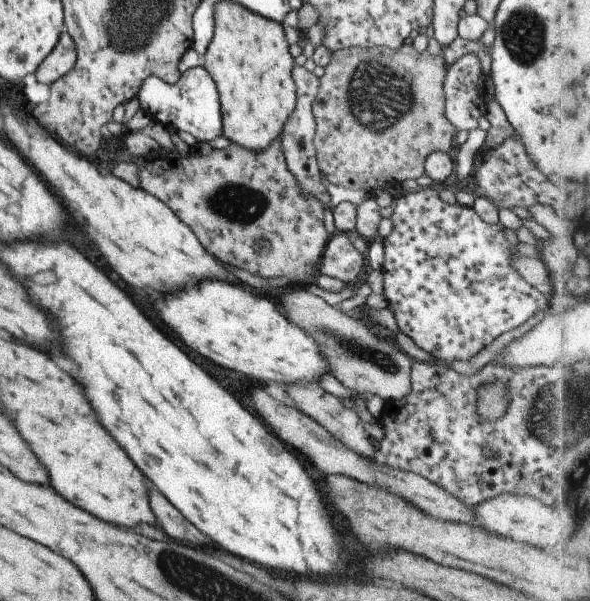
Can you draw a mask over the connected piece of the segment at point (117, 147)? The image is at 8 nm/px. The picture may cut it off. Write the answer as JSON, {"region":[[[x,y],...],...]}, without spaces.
{"region":[[[126,124],[123,127],[123,132],[119,133],[119,135],[103,135],[99,149],[95,154],[87,157],[87,160],[91,161],[102,175],[112,173],[113,169],[121,162],[117,152],[127,148],[125,139],[130,133],[131,129]]]}

